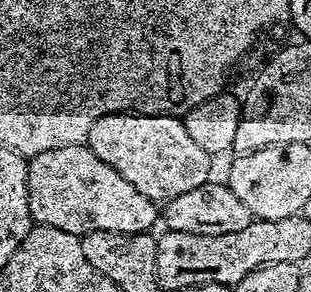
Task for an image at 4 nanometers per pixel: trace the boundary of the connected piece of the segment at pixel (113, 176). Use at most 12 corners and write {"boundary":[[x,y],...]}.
{"boundary":[[81,143],[29,156],[39,227],[140,235],[159,204]]}

